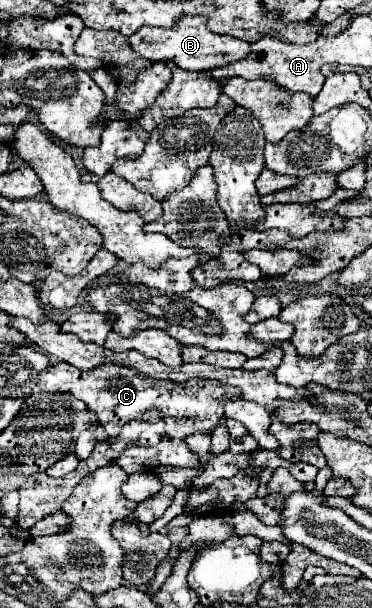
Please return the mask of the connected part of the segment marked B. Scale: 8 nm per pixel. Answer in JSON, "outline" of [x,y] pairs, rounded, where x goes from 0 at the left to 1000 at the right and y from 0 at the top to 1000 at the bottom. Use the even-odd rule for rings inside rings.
{"outline":[[[489,28],[462,48],[382,44],[360,58],[349,58],[344,67],[355,81],[376,87],[376,94],[409,100],[462,100],[500,117],[570,117],[624,100],[651,100],[672,87],[672,71],[559,51],[548,28]]]}

